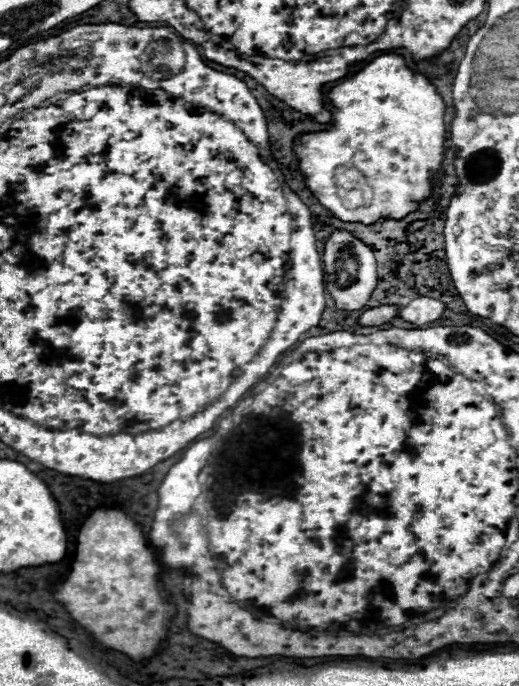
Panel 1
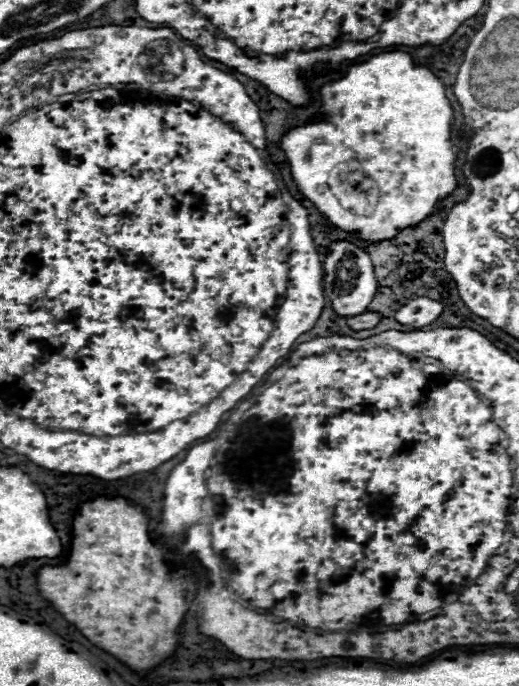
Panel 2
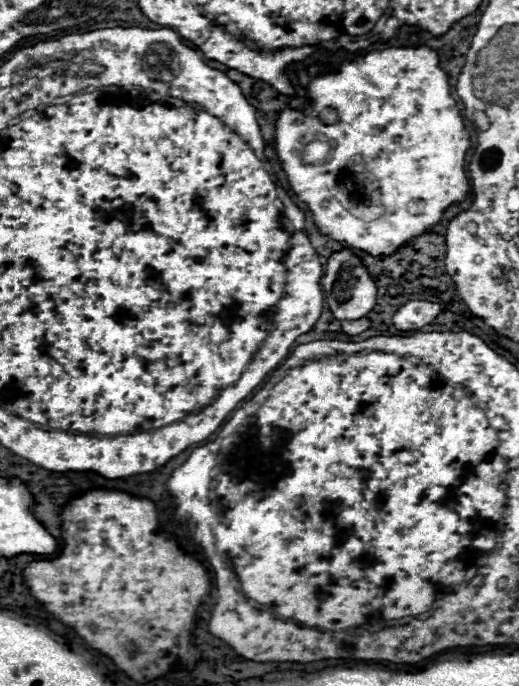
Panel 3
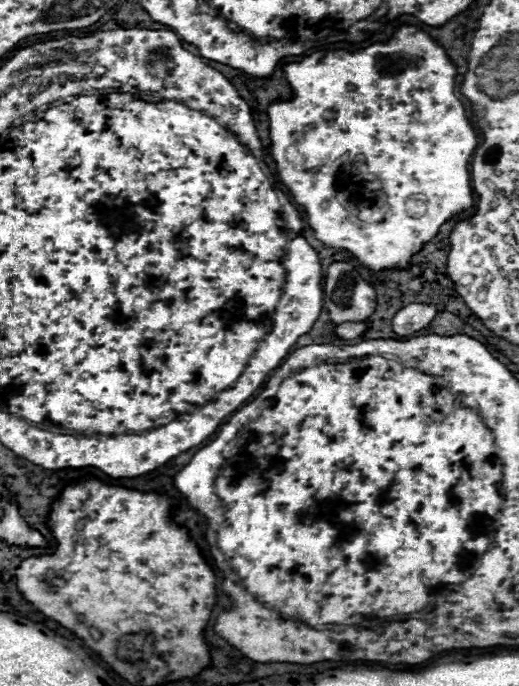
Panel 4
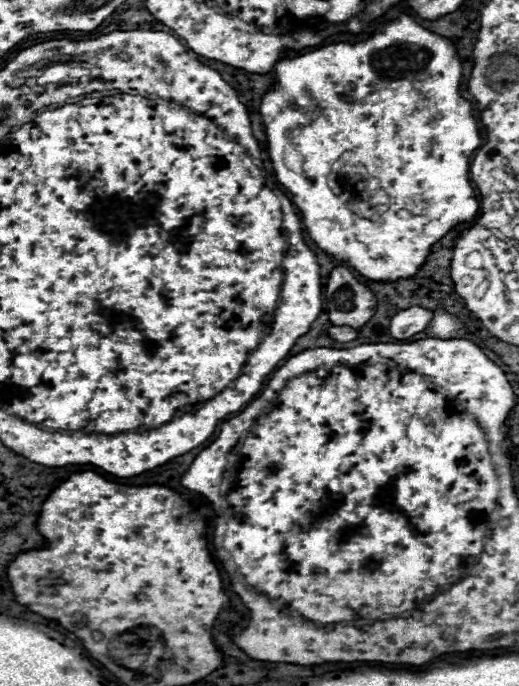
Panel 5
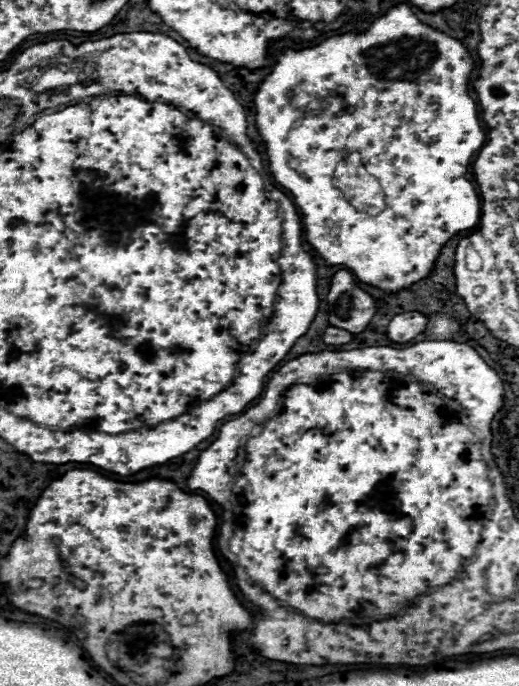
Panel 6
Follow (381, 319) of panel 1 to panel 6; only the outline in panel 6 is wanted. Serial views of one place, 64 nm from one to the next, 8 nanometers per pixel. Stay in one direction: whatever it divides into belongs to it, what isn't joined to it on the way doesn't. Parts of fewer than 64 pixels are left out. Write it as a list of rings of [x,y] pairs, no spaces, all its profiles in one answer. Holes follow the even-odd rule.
[[[328,326],[322,340],[324,344],[330,344],[330,346],[342,346],[342,344],[348,344],[354,336],[348,334],[346,330],[340,330],[340,328],[334,328],[334,326]]]

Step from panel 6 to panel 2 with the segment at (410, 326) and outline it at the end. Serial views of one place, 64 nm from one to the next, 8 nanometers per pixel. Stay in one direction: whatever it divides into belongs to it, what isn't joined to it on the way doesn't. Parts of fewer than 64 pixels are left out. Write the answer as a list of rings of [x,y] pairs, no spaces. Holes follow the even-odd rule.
[[[414,298],[410,300],[406,306],[402,306],[396,312],[396,320],[404,326],[412,326],[412,328],[422,328],[430,322],[434,322],[440,314],[442,314],[442,304],[436,300],[428,300],[428,298]]]

